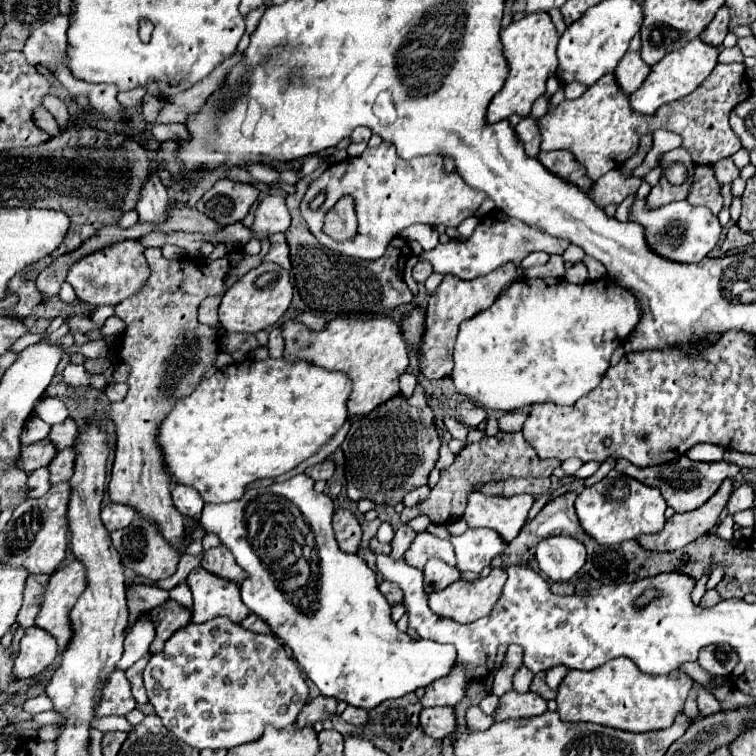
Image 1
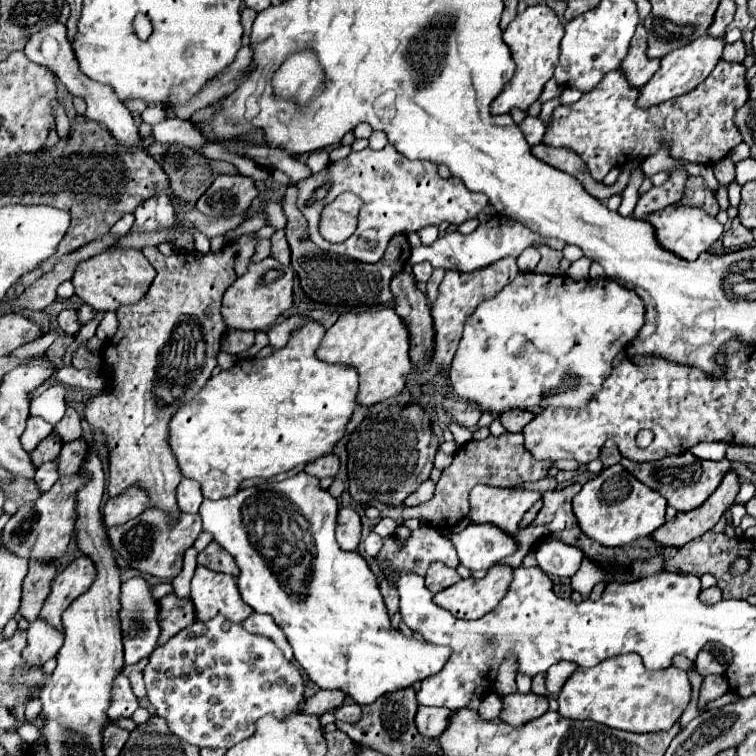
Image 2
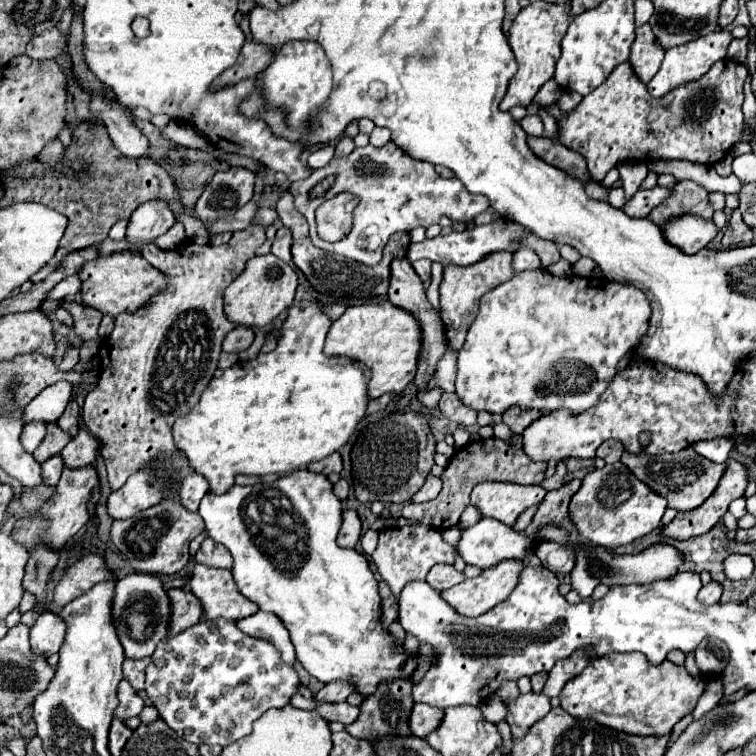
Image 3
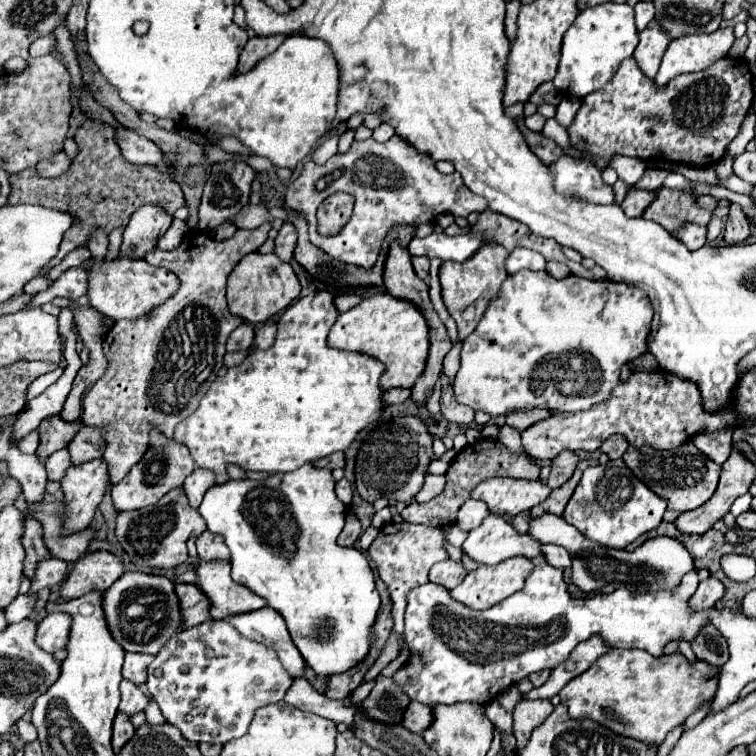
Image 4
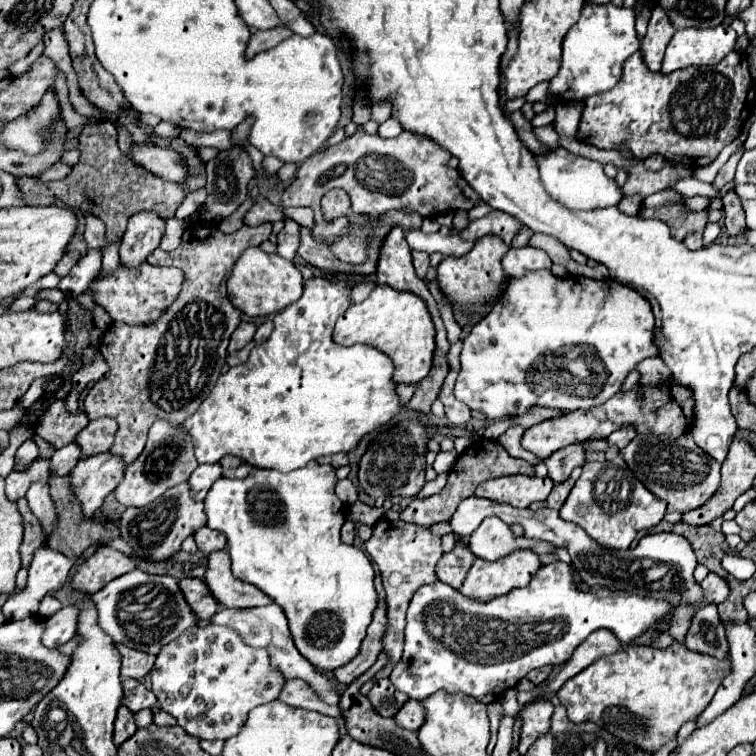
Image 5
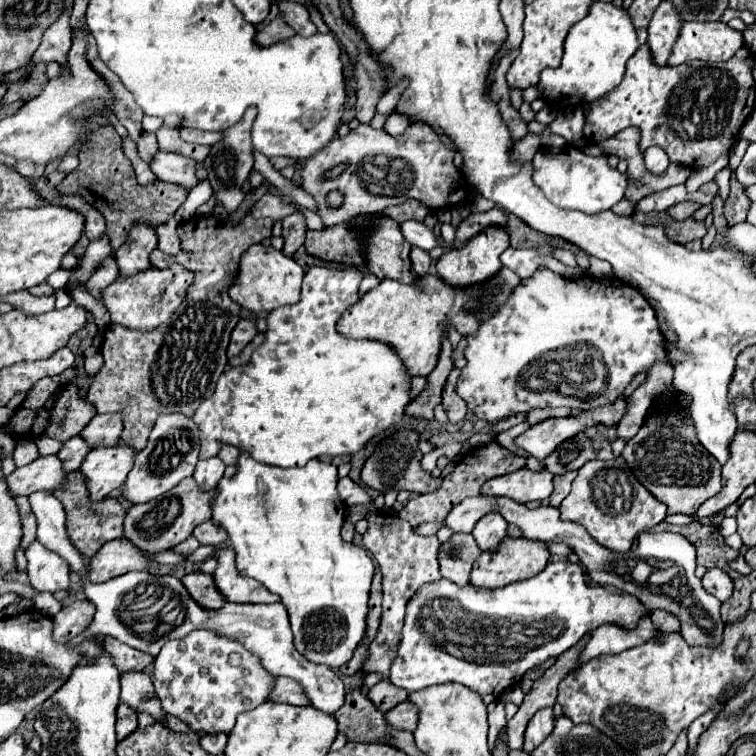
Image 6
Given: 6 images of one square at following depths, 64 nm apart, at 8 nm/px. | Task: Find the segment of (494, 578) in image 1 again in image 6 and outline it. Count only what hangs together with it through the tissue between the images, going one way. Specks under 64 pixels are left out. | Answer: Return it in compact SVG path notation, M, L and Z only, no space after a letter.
M506 536L500 544L500 548L496 548L498 552L482 552L472 568L472 580L470 584L478 586L478 588L500 588L506 586L510 582L516 580L524 580L530 578L534 574L538 574L550 560L550 548L548 542L540 542L540 540L526 540L524 536L520 538L512 538Z

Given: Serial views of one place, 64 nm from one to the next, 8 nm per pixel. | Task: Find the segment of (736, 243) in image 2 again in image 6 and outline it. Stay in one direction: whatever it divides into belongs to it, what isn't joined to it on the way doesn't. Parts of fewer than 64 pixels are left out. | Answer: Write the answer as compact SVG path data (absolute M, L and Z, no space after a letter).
M732 176L732 184L730 184L730 198L728 204L724 204L724 216L730 224L738 224L746 220L746 214L750 210L750 200L746 198L744 186L740 186L740 182L736 180L736 176Z

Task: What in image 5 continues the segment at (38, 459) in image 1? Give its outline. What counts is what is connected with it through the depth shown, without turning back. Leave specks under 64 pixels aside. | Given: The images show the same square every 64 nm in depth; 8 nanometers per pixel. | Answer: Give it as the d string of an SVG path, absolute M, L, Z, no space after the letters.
M58 398L50 404L46 414L40 418L36 426L36 434L54 444L56 448L62 448L70 442L74 442L76 434L88 424L88 416L84 416L84 410L78 410L76 414L66 410L66 400Z

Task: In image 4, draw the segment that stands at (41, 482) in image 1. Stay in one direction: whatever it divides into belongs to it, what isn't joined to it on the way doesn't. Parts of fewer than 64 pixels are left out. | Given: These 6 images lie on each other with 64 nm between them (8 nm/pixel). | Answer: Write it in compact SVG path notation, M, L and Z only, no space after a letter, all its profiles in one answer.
M62 448L60 452L54 452L52 456L48 456L44 466L48 472L48 480L62 480L66 470L72 466L72 460L68 456L68 448Z

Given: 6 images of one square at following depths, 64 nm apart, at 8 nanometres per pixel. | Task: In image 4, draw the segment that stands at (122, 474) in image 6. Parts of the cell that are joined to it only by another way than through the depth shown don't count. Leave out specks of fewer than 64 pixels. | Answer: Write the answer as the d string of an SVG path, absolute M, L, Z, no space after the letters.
M104 458L88 460L88 464L76 464L68 468L66 476L62 478L64 502L68 504L64 534L82 530L90 524L110 486L110 470Z

